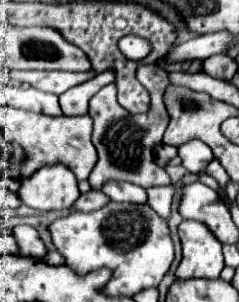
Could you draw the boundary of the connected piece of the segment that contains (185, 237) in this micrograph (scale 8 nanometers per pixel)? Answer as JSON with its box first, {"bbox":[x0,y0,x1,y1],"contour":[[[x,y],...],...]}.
{"bbox":[175,221,223,281],"contour":[[[183,221],[179,225],[183,259],[175,271],[177,281],[203,277],[217,279],[223,271],[221,243],[199,221]]]}

